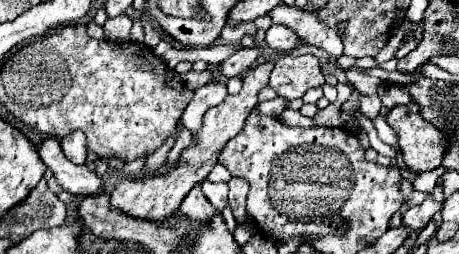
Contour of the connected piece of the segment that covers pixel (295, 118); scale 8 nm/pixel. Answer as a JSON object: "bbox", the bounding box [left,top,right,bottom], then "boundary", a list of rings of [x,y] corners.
{"bbox":[279,110,313,126],"boundary":[[[285,110],[285,112],[279,116],[279,120],[281,120],[283,124],[289,124],[289,126],[311,126],[311,124],[313,124],[313,120],[307,118],[307,116],[303,116],[299,110]]]}

